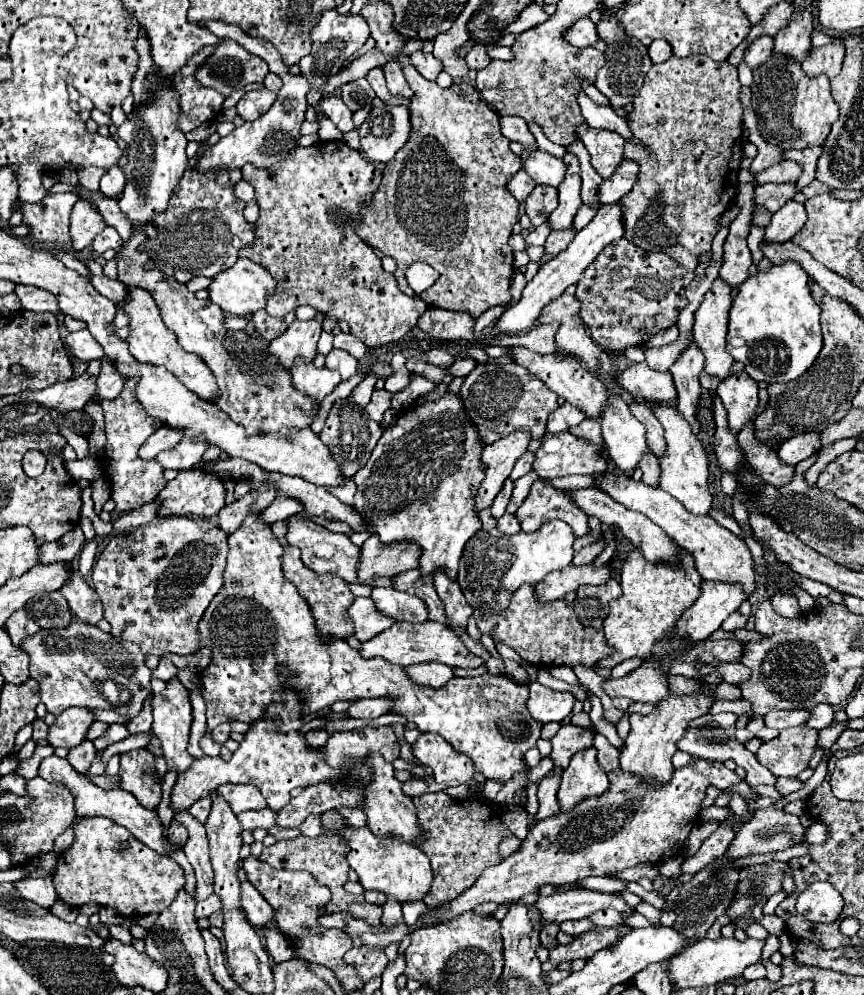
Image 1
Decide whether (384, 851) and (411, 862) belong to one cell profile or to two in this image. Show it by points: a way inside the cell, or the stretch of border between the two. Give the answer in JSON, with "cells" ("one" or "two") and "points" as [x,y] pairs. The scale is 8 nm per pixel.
{"cells":"one","points":[[400,856]]}

